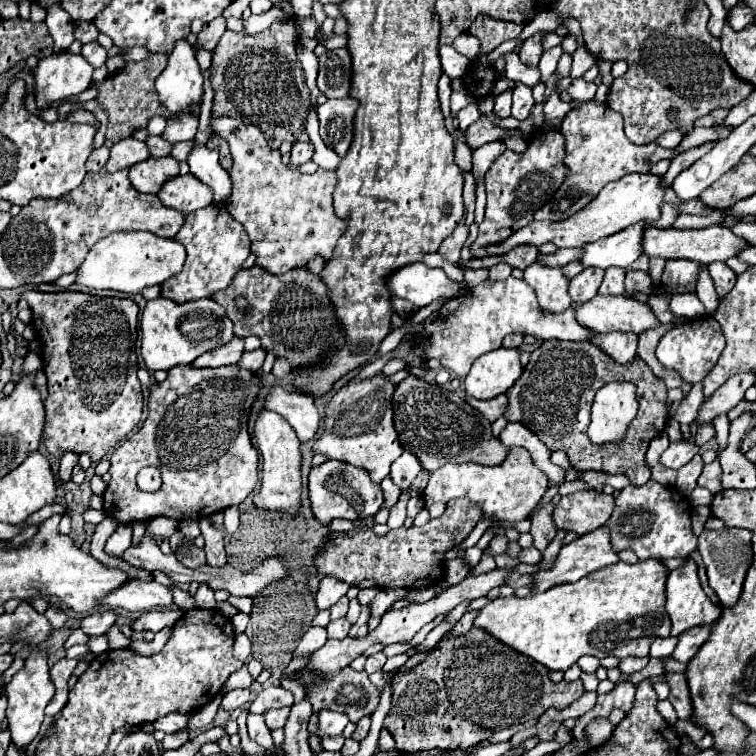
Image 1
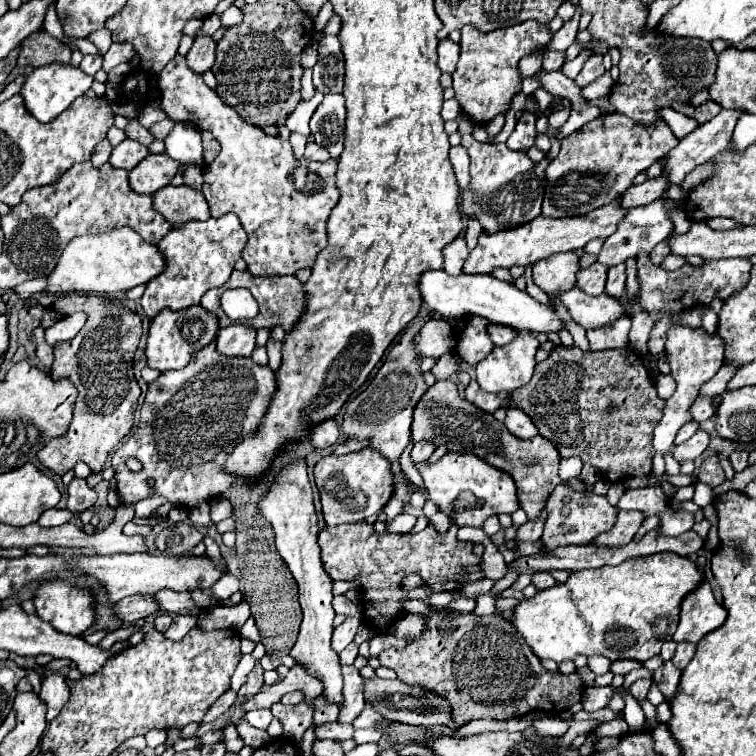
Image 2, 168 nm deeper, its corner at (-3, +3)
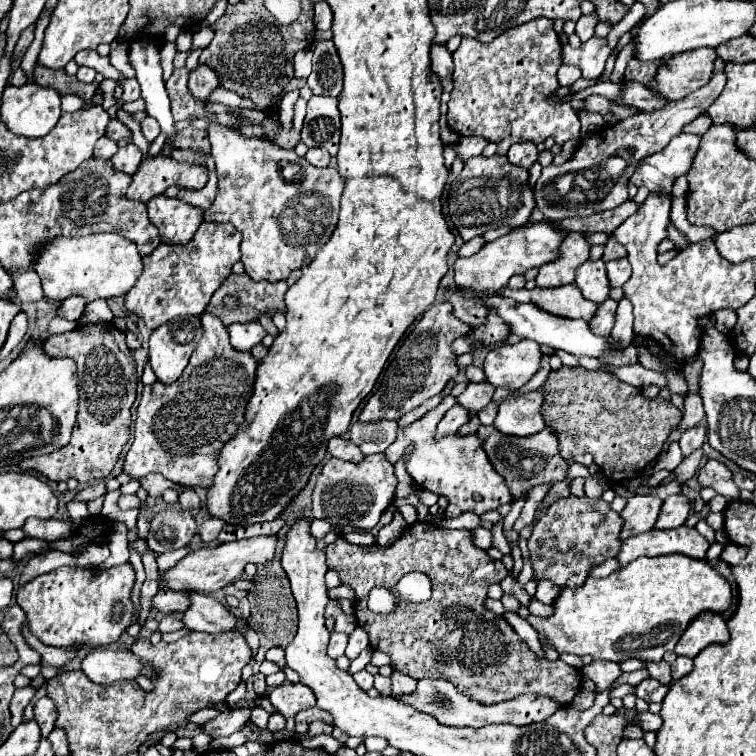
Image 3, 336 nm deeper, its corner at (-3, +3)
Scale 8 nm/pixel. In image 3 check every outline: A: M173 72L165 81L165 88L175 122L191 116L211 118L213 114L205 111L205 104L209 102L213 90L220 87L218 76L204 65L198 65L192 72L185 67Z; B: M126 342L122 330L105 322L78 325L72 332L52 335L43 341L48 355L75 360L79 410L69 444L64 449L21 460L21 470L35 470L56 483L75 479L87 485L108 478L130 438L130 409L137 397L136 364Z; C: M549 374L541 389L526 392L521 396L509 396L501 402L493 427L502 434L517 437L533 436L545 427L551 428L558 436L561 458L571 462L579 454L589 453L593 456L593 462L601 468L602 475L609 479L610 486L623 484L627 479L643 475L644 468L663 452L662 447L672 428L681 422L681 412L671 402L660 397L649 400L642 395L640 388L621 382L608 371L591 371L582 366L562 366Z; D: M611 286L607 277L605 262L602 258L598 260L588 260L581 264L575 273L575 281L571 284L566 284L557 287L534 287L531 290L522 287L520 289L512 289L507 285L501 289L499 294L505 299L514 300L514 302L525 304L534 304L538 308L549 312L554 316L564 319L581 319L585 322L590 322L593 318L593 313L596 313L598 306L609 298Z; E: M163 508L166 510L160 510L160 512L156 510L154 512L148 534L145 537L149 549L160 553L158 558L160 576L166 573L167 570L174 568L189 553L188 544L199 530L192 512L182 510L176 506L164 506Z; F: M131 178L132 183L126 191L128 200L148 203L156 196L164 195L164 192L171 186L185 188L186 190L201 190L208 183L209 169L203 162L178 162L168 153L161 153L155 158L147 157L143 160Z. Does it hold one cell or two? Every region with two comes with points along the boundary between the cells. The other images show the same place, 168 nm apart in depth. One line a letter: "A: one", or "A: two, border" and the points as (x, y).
A: two, border (189, 72), (187, 81), (189, 92), (197, 100), (205, 103)
B: one
C: two, border (542, 388), (543, 402), (540, 411), (546, 426)
D: two, border (572, 283), (586, 299), (599, 304)
E: two, border (187, 546), (173, 550), (160, 554)
F: one

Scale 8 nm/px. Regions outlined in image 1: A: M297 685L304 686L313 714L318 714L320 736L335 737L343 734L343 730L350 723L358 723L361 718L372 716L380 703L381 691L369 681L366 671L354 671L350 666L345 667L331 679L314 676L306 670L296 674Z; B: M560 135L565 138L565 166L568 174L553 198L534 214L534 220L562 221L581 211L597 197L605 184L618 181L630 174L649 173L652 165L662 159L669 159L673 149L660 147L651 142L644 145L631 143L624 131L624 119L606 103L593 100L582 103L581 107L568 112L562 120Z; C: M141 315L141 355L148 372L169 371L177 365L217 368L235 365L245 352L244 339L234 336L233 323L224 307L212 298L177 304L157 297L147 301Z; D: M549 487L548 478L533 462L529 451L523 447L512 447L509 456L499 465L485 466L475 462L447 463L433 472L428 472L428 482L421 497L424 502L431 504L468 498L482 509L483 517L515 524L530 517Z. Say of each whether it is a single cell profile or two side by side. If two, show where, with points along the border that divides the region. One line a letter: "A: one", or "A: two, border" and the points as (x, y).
A: two, border (318, 714), (324, 710), (344, 712), (350, 721)
B: one
C: two, border (233, 335), (223, 344), (211, 350), (206, 350), (191, 363)
D: one

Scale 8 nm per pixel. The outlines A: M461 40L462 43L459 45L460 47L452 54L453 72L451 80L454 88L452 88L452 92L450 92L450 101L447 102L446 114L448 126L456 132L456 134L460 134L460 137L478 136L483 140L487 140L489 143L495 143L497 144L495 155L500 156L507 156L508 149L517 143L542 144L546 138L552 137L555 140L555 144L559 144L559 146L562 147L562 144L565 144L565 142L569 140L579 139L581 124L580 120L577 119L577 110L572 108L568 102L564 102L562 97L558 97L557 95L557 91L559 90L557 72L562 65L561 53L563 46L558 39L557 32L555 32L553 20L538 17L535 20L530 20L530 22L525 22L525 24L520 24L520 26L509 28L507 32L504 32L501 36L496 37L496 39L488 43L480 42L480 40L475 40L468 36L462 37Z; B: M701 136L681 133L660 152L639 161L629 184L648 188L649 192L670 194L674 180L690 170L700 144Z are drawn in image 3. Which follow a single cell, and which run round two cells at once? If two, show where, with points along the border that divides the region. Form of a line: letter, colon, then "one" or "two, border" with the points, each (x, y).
A: one
B: one

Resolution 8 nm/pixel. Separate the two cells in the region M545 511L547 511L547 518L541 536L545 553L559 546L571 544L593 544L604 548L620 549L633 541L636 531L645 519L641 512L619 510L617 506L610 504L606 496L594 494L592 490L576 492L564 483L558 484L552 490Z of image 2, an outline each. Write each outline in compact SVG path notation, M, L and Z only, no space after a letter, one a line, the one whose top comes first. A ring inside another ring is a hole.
M561 483L548 496L545 511L547 511L547 518L541 542L543 543L544 552L547 553L559 546L590 545L596 536L607 532L616 523L619 508L610 504L606 496L594 494L592 490L576 492L569 485Z
M619 510L616 523L607 532L600 533L592 540L594 546L620 549L631 543L636 531L641 526L644 515L638 511Z

